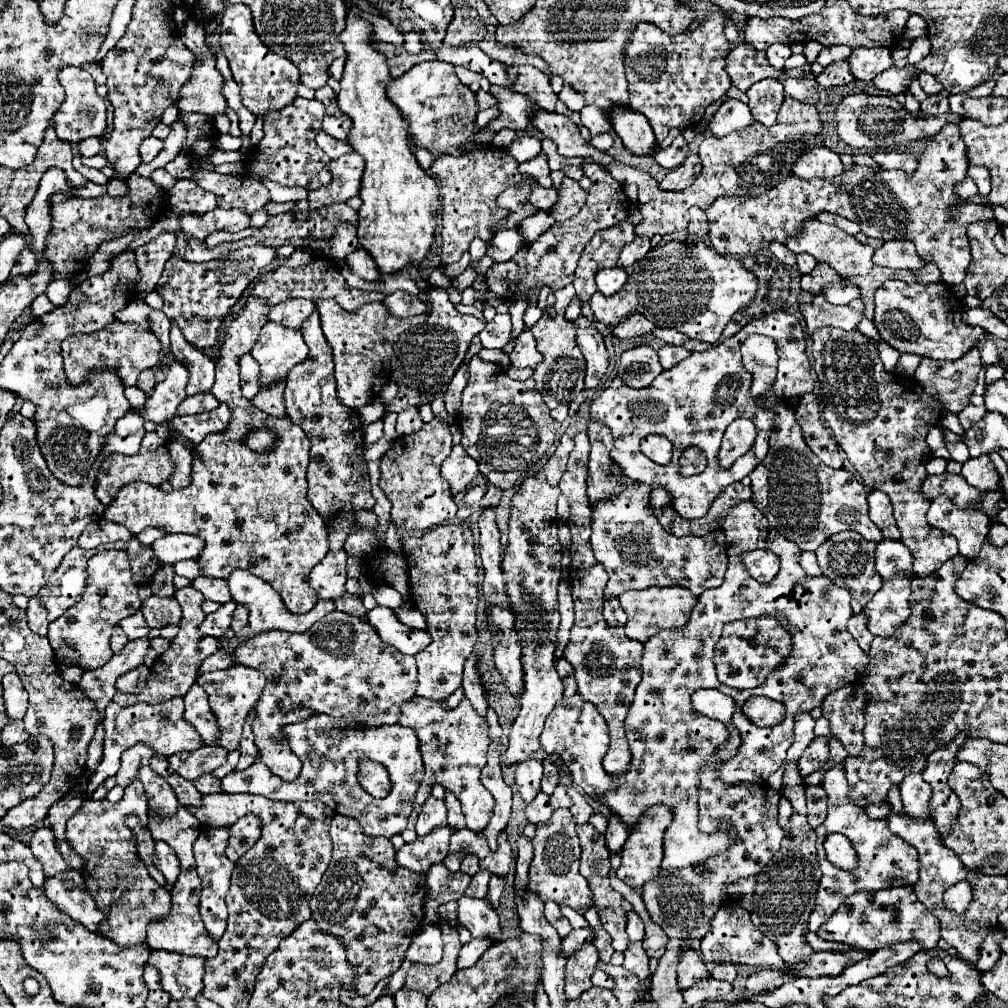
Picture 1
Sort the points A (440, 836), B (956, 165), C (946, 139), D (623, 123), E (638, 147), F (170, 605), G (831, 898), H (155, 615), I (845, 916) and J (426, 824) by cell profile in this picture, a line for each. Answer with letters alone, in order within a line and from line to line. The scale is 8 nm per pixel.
A
B C
D E
F H
G
I
J

